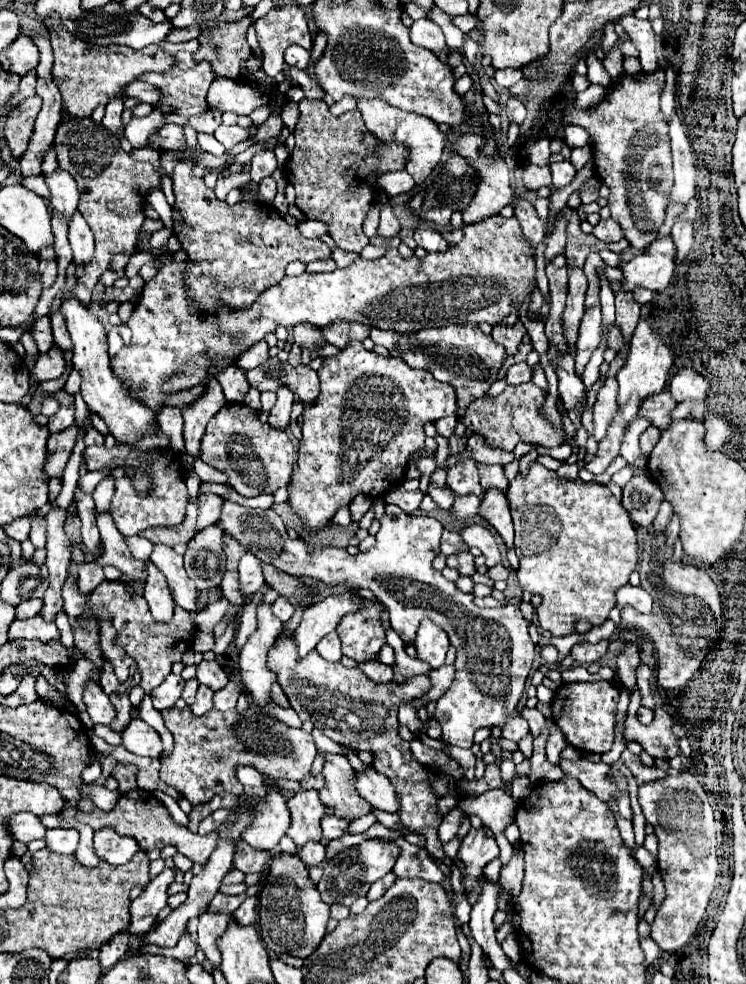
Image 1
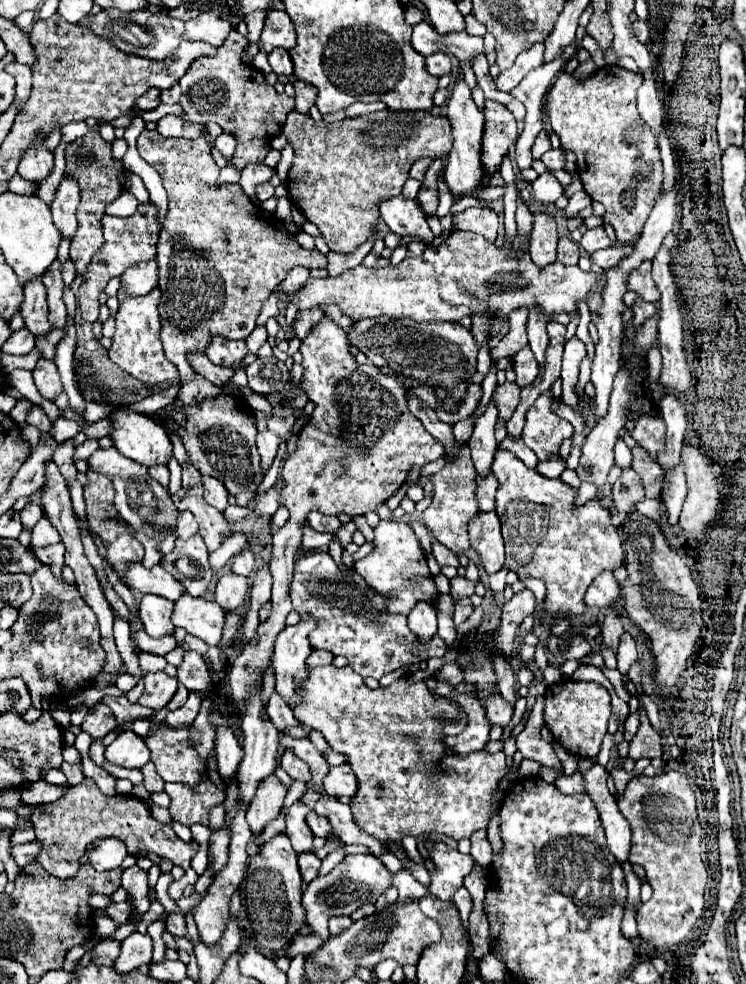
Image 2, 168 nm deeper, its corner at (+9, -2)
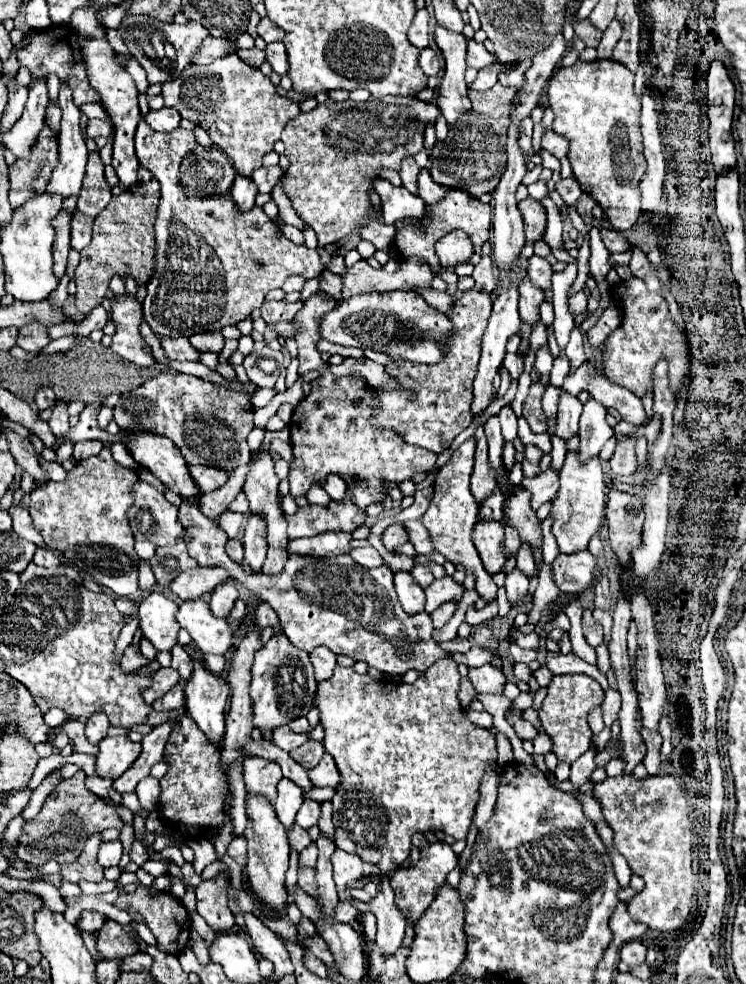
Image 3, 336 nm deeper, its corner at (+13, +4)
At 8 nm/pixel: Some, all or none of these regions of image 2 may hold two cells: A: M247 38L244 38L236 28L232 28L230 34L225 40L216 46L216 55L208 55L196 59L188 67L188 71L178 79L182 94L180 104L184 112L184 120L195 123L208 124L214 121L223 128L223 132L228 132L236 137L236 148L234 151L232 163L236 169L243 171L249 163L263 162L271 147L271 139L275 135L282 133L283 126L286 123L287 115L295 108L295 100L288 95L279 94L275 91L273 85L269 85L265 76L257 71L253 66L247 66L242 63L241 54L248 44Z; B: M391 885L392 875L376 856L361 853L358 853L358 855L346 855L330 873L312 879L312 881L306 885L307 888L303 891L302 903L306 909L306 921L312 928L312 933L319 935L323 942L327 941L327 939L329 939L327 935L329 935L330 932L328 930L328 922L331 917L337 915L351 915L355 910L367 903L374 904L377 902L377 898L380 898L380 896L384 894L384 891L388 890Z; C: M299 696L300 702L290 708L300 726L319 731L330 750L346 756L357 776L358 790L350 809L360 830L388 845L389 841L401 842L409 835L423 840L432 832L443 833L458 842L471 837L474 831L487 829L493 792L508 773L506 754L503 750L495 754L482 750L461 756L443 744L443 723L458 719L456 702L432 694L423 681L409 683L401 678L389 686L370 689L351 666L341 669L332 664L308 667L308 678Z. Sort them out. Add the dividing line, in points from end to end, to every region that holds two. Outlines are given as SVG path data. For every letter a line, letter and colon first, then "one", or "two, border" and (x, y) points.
A: one
B: one
C: one

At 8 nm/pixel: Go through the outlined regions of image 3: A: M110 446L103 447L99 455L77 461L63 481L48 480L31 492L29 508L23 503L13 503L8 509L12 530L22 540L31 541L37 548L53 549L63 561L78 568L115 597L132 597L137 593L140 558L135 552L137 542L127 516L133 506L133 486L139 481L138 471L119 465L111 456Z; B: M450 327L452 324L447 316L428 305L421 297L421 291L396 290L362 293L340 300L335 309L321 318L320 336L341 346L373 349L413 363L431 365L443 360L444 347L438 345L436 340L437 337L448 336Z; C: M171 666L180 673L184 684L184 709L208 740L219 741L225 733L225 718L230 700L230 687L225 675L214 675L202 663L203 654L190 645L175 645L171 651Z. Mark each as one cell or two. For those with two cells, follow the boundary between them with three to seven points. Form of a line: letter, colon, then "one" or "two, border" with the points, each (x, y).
A: two, border (28, 508), (32, 526), (42, 536), (46, 546)
B: one
C: two, border (182, 648), (186, 650), (193, 664), (189, 678), (183, 681)

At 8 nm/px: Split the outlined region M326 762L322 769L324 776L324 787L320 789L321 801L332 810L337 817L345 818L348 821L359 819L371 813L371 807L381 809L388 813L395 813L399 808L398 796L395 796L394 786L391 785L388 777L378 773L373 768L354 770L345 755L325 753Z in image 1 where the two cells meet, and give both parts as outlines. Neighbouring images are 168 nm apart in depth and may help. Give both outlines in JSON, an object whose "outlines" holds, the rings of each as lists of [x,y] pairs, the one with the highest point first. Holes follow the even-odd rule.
{"outlines":[[[[325,753],[326,762],[322,769],[324,787],[320,789],[321,801],[332,810],[337,817],[348,821],[359,819],[371,813],[371,805],[359,796],[354,787],[354,768],[342,754]]],[[[373,768],[355,770],[354,787],[363,800],[371,807],[388,813],[395,813],[399,808],[398,796],[395,796],[394,786],[388,777],[378,773]]]]}

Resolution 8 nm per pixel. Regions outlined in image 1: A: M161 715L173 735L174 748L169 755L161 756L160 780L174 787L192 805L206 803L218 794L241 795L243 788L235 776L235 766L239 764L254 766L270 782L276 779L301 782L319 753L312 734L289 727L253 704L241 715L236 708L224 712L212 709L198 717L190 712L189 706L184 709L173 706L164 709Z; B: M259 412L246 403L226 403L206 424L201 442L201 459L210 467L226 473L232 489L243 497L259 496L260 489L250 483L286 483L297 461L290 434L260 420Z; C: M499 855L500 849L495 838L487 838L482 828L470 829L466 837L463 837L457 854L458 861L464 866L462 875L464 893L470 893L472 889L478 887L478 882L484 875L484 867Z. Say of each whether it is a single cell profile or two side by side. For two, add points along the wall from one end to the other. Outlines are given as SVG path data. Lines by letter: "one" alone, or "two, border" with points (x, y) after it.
A: one
B: one
C: one

